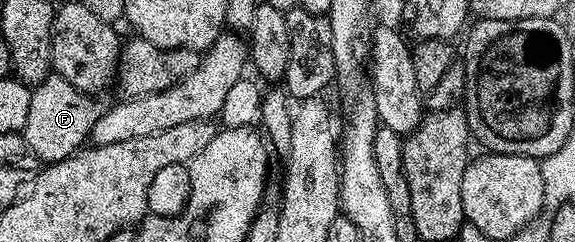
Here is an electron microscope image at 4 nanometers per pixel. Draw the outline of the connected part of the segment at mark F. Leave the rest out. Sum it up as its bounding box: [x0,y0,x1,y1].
[21,73,100,164]

